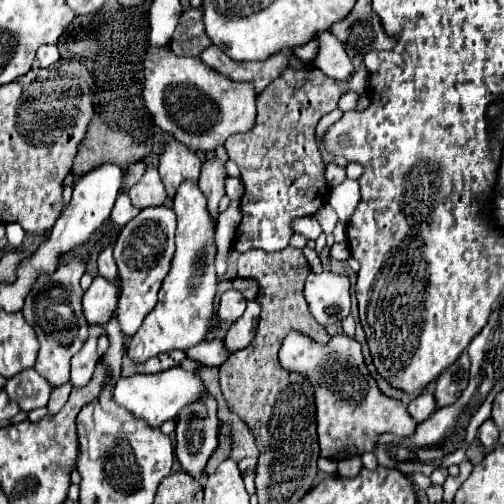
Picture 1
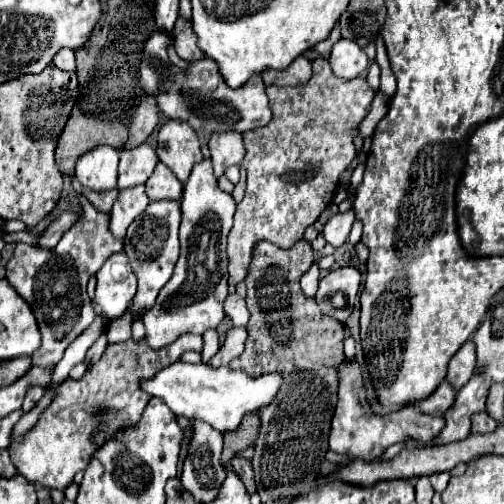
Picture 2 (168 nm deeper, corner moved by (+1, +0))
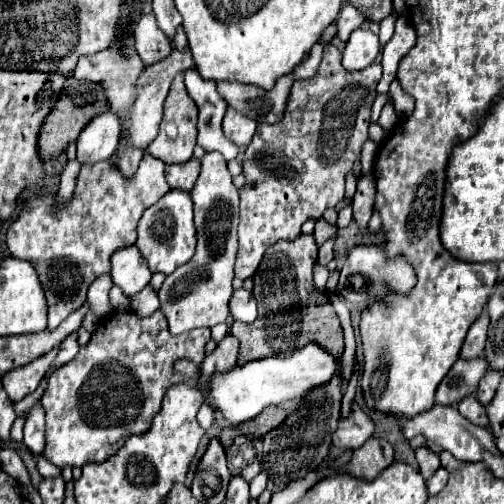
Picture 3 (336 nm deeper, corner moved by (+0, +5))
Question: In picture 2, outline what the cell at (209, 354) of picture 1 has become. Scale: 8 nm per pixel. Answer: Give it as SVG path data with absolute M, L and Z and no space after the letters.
M182 335L164 349L148 349L144 341L134 343L132 339L108 345L102 359L92 365L80 381L64 381L56 399L28 433L22 437L10 437L8 451L16 473L32 485L64 491L72 483L72 477L86 469L92 453L106 441L106 437L140 421L140 415L150 401L150 397L140 393L140 377L152 377L152 373L174 363L184 351L200 353L202 347L204 341L200 335Z

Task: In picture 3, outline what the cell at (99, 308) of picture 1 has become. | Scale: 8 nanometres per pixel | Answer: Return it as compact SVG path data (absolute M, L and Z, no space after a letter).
M133 244L127 248L119 248L111 256L111 276L115 286L119 286L123 294L133 296L149 284L153 272L149 270L145 258Z

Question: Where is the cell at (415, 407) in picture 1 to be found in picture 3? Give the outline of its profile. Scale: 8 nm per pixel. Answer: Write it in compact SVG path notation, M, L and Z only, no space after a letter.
M479 356L475 360L459 358L449 370L449 374L443 378L443 382L439 384L437 398L435 398L437 404L457 406L459 400L463 400L465 396L477 390L477 384L487 370L489 370L489 364L485 356Z

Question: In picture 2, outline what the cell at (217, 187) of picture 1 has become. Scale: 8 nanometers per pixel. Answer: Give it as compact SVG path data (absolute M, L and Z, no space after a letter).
M214 133L210 137L210 159L216 179L224 175L224 171L232 165L240 165L244 157L244 145L240 133Z

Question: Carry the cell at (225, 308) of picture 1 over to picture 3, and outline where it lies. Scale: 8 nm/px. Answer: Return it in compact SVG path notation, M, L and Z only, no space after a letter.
M235 290L233 292L233 298L229 302L231 306L231 316L235 320L241 320L241 322L253 322L257 318L257 304L255 304L255 298L251 292L247 290Z

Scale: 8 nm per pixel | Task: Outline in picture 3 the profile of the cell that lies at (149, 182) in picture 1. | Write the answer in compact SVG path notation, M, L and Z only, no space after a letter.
M191 158L185 164L169 164L169 166L165 166L165 176L167 176L171 188L189 192L195 186L199 170L201 170L201 160Z

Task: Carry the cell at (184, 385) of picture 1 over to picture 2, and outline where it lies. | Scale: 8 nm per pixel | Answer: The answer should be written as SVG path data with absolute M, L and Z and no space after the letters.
M176 361L162 371L158 371L152 379L142 379L140 389L150 397L158 397L168 405L174 415L184 415L188 419L200 419L212 425L216 431L234 431L246 413L254 413L262 405L268 405L280 387L280 375L264 373L256 379L244 375L242 371L232 371L230 367L212 369L210 365L184 363Z

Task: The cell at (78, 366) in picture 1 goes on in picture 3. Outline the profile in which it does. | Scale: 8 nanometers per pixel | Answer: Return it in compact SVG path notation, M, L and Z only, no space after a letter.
M105 274L97 278L88 289L87 301L90 305L90 311L95 312L99 318L105 318L111 314L111 304L109 304L109 291L113 286L113 280Z

